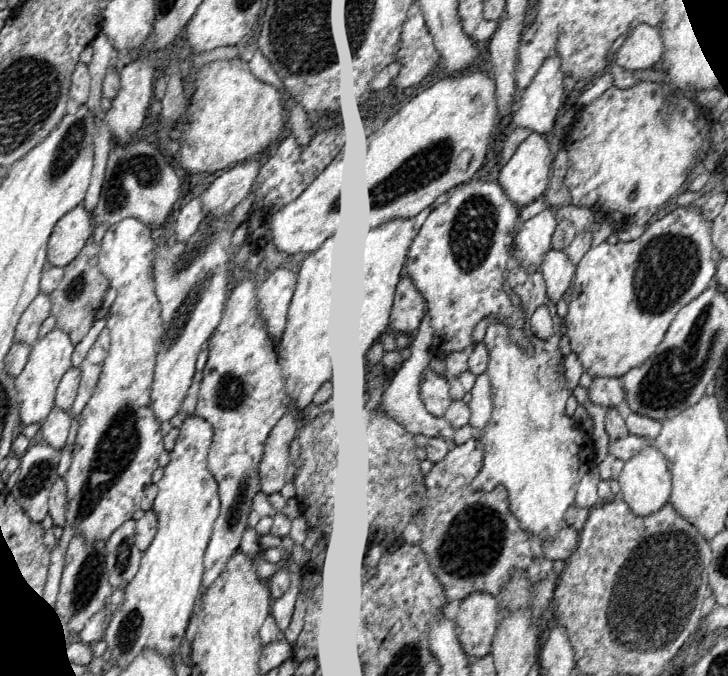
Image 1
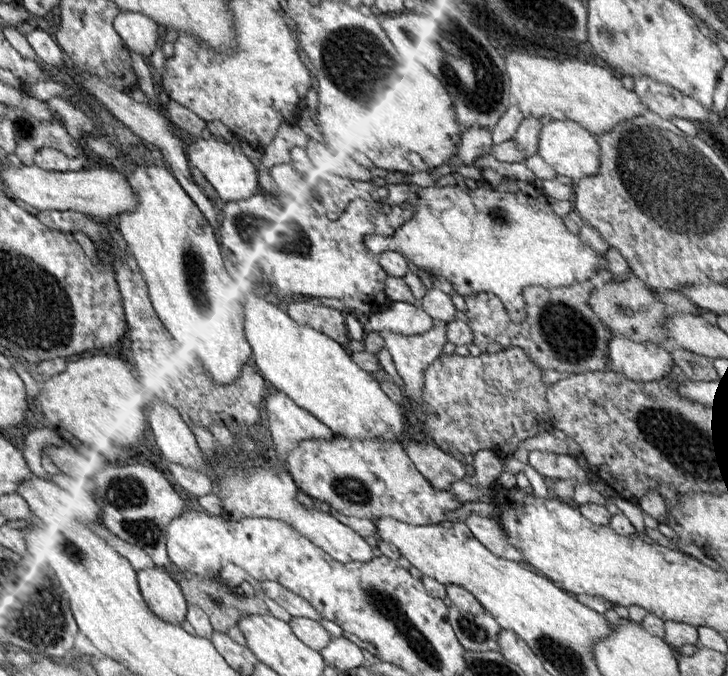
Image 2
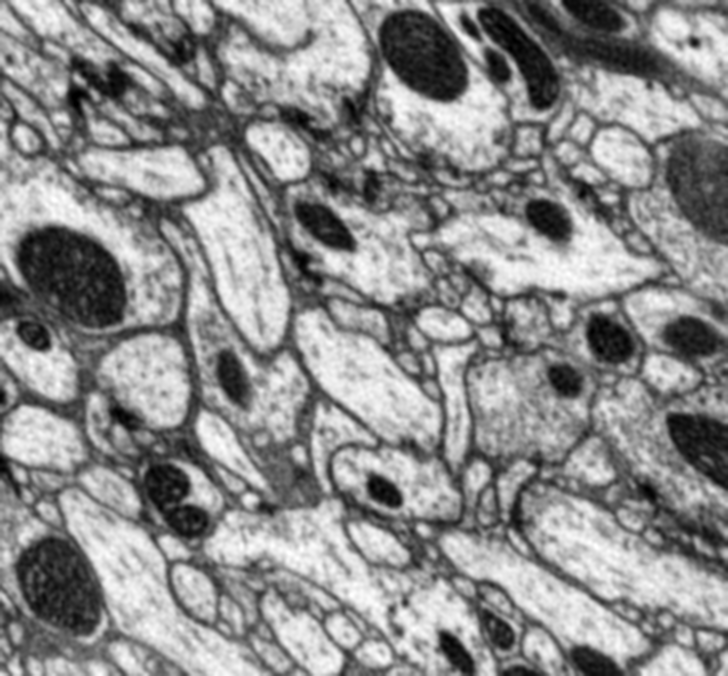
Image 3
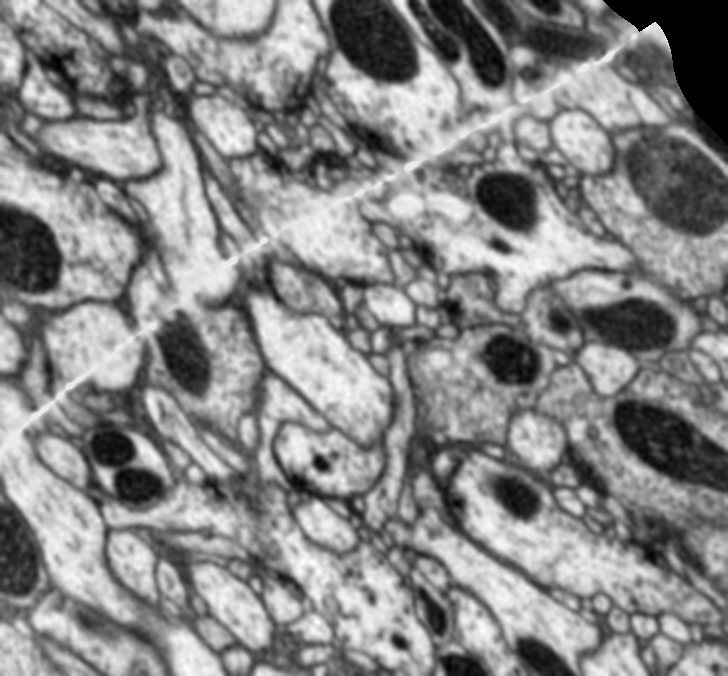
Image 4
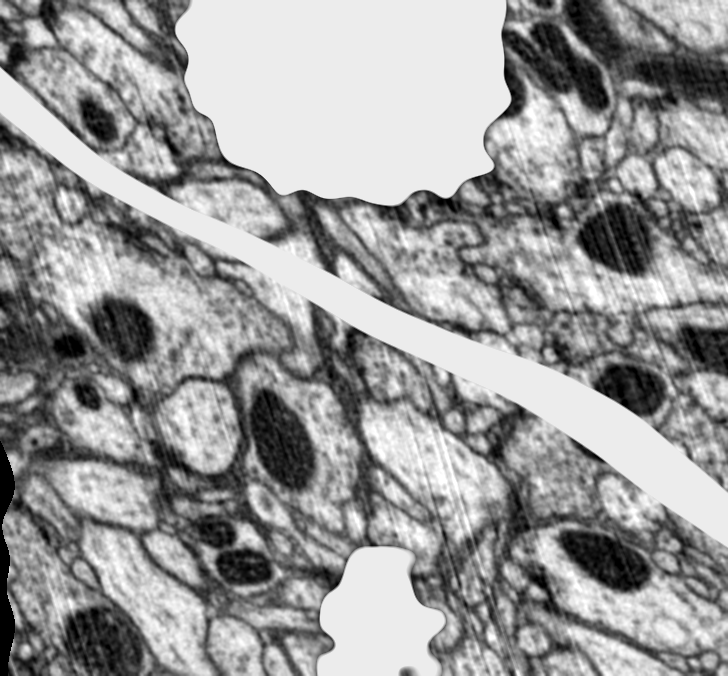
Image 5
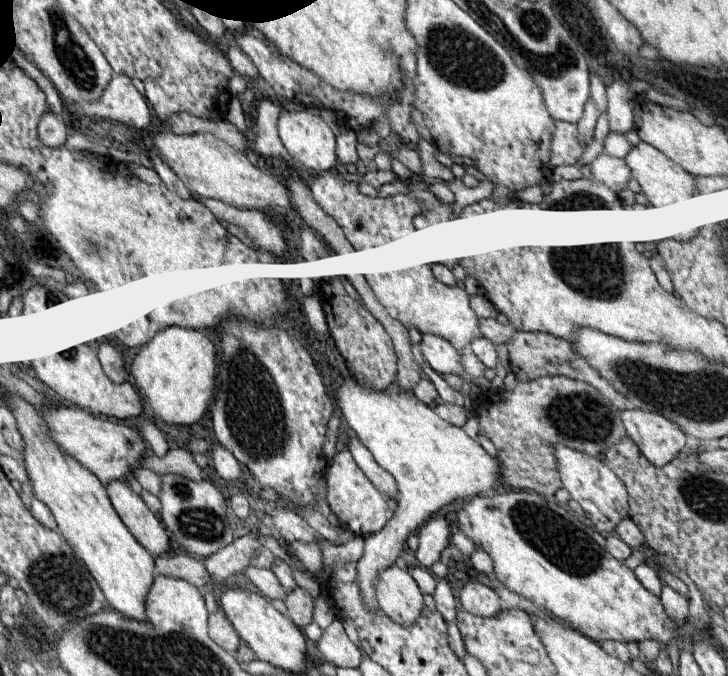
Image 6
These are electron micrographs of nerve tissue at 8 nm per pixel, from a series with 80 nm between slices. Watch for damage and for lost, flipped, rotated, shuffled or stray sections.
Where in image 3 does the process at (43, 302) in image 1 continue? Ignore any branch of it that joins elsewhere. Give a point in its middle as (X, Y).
(269, 653)

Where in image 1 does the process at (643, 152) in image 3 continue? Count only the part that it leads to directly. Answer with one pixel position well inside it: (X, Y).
(645, 481)

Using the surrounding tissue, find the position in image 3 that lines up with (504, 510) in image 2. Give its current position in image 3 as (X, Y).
(536, 512)

